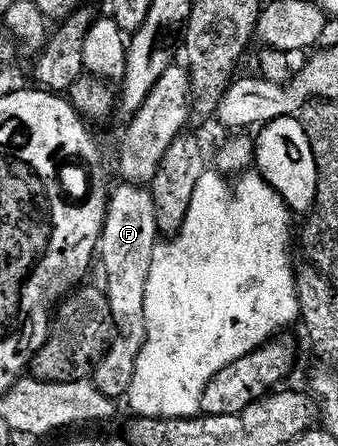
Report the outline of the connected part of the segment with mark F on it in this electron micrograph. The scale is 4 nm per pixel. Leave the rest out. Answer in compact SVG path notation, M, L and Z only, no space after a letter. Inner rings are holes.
M123 182L122 187L115 186L110 193L110 203L106 207L106 220L102 230L102 240L98 242L97 254L102 259L102 267L106 270L104 290L110 299L115 319L114 339L106 350L106 355L98 363L92 374L92 382L105 397L115 401L129 396L132 377L136 377L136 361L140 357L140 349L146 340L146 318L144 317L144 293L148 289L148 273L152 269L152 253L160 242L158 230L158 214L154 198L145 186Z

